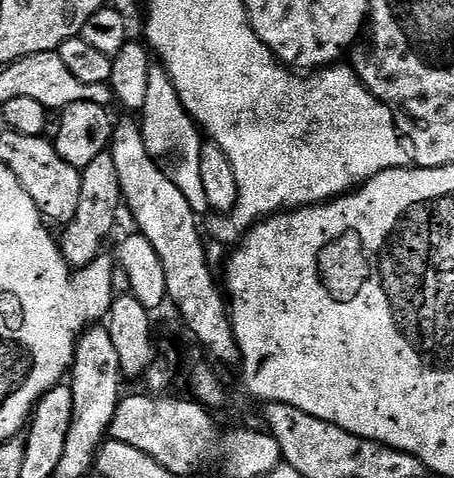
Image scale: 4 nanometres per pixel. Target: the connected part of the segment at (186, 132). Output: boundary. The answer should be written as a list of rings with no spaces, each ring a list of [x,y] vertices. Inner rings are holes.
[[[153,65],[149,69],[149,85],[146,86],[145,105],[137,112],[137,122],[147,154],[163,163],[167,159],[173,160],[173,165],[167,165],[165,169],[171,181],[185,196],[185,200],[197,216],[208,214],[210,207],[202,184],[200,161],[201,146],[205,139],[195,120],[181,105],[177,89],[162,65]]]

